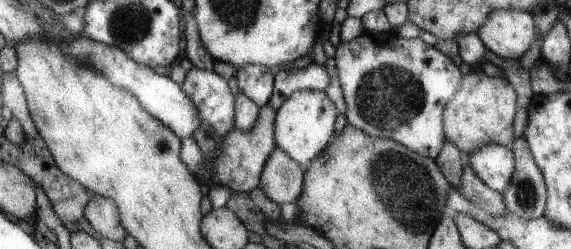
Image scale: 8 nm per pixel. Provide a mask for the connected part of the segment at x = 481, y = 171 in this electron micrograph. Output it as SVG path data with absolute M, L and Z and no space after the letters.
M488 144L463 159L486 186L504 196L516 170L512 152L513 150L506 146Z

